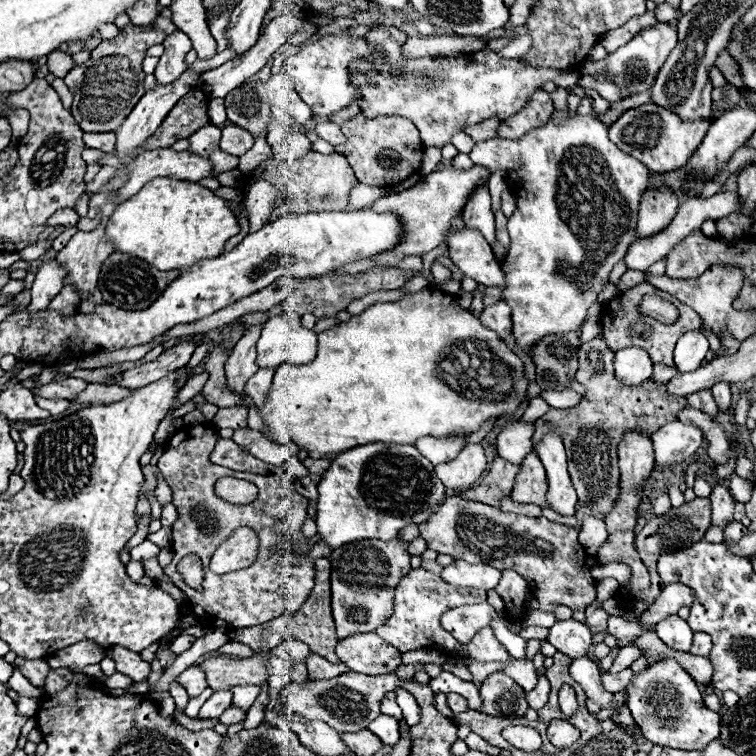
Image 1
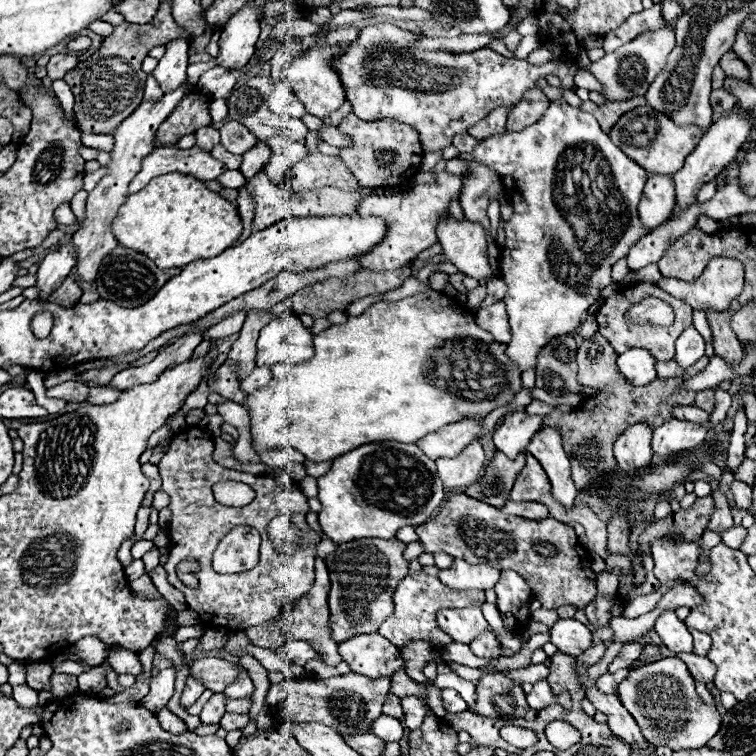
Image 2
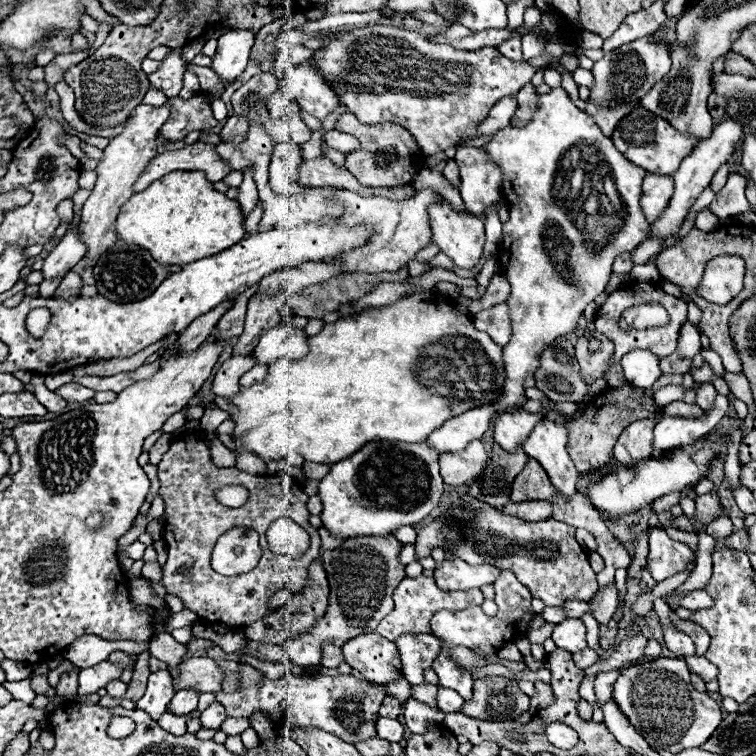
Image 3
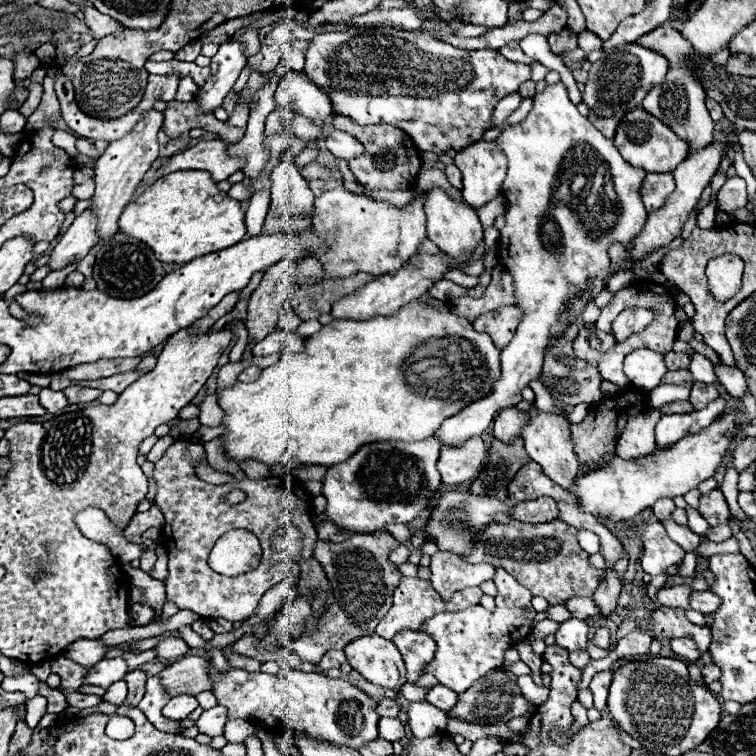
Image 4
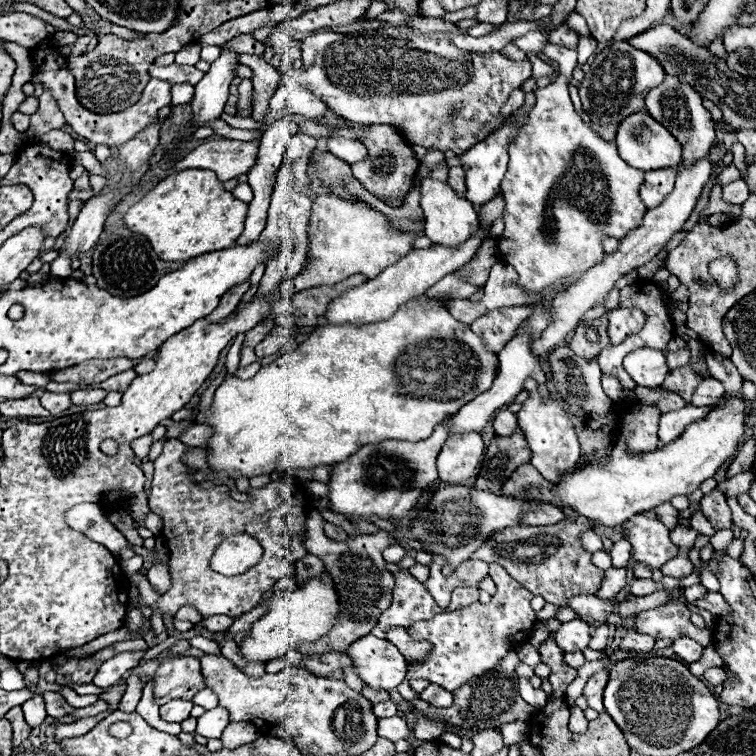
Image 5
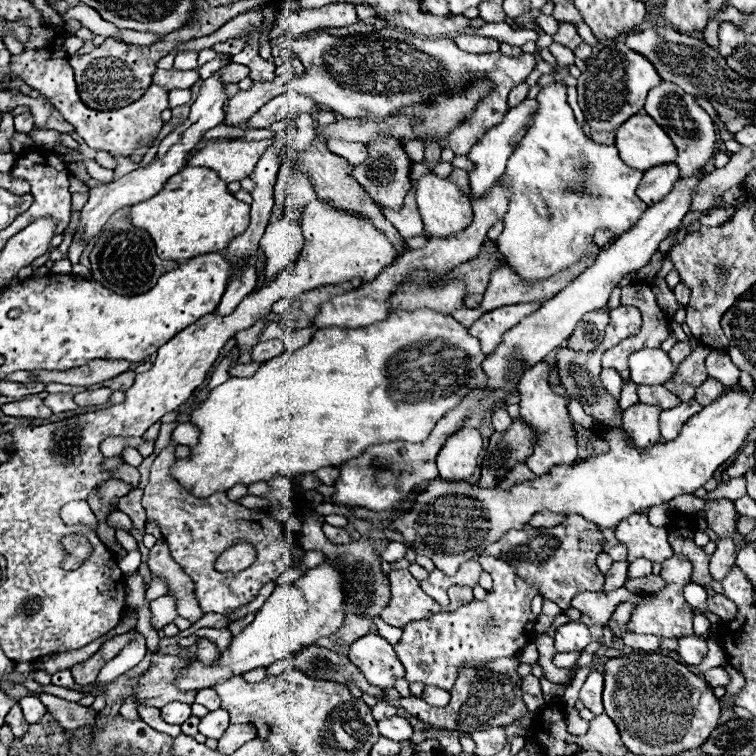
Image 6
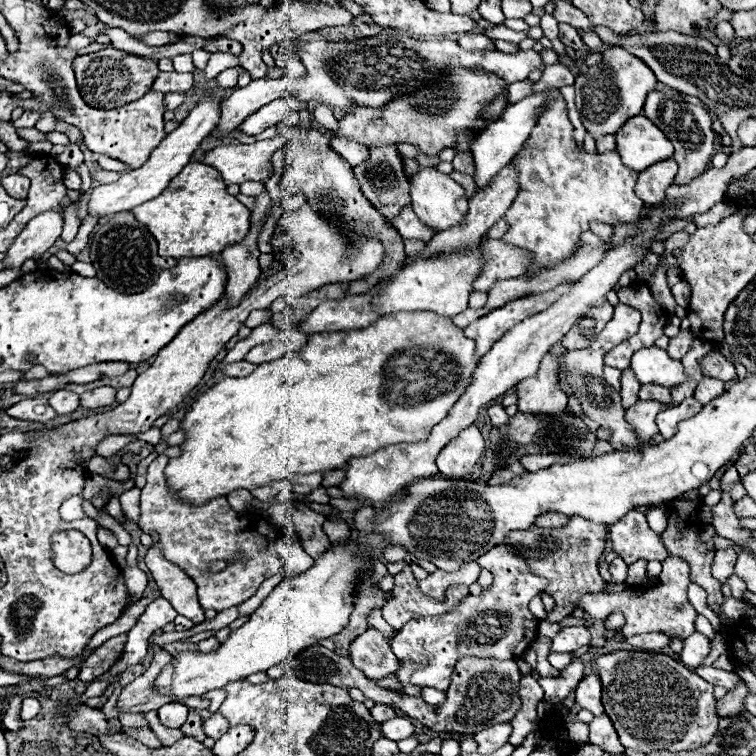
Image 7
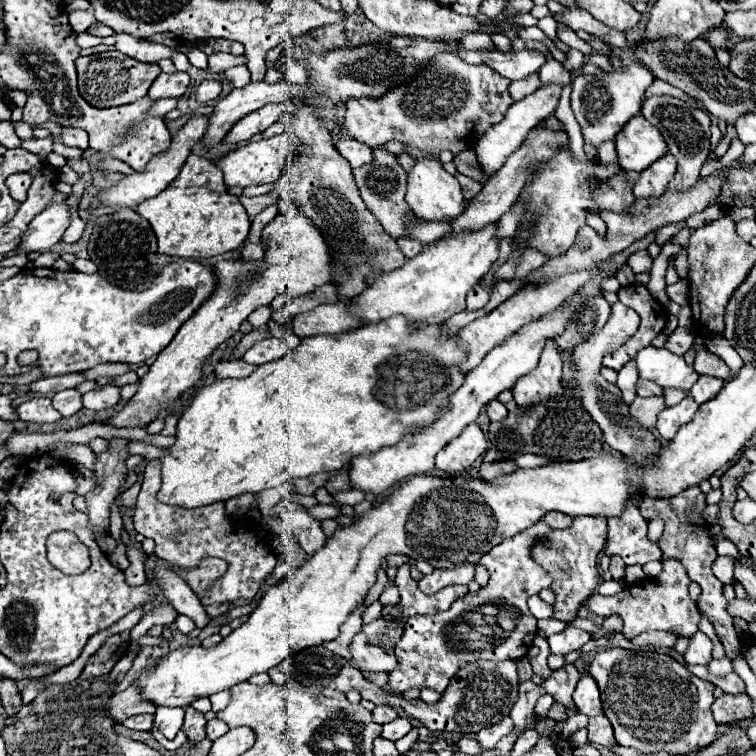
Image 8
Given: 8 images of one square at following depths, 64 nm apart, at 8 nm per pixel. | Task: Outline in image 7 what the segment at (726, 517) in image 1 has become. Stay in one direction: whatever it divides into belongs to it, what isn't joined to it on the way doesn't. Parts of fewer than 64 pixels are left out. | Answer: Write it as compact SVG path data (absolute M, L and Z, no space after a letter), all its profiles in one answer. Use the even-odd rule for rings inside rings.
M734 548L718 550L714 556L714 562L712 562L712 576L724 584L734 574L734 564L736 564Z

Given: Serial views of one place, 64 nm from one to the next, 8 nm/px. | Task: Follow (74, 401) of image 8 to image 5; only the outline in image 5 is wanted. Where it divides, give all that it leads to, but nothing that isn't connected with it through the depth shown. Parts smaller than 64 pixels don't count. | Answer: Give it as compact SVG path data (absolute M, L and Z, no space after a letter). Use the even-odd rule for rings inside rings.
M44 392L40 398L42 406L46 410L50 410L50 414L58 414L62 410L68 410L72 406L70 394L52 394L52 392Z

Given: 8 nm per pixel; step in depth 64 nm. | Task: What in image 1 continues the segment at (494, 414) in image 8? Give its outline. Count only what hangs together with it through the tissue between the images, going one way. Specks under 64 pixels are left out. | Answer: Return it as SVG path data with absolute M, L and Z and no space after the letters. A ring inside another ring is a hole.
M522 420L508 422L496 438L498 454L508 462L520 464L524 456L532 452L532 446L534 446L532 434L534 434L534 422L522 422Z

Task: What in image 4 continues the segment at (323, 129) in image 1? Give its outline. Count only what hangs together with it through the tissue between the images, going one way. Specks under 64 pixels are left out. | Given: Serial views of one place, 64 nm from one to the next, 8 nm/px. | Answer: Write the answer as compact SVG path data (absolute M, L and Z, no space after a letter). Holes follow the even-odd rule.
M340 130L332 132L326 138L326 146L336 158L342 158L342 160L352 160L352 158L358 158L364 154L364 146L354 136L340 132Z

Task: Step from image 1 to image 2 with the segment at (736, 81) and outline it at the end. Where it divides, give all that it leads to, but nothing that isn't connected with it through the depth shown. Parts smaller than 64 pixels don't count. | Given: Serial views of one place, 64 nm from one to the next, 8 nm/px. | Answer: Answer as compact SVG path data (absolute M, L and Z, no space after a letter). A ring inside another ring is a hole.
M726 52L720 60L720 66L722 70L728 74L728 76L736 76L736 78L750 78L750 70L748 66L734 54L734 52Z

